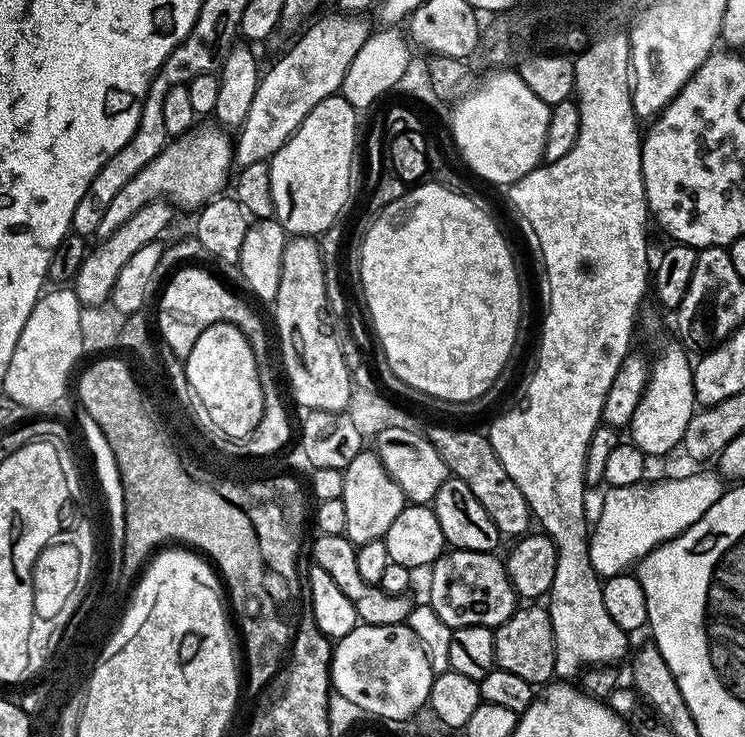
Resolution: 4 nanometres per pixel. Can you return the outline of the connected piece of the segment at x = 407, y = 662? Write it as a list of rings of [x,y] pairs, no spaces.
[[[357,623],[350,634],[335,641],[332,648],[332,688],[335,695],[348,699],[361,713],[369,712],[372,716],[381,716],[384,720],[408,720],[421,707],[427,705],[434,673],[430,658],[418,642],[418,634],[403,624],[365,624]]]

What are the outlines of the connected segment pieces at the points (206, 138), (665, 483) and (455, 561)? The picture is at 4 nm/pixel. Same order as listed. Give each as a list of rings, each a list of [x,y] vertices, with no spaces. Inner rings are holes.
[[[197,123],[186,134],[177,136],[171,142],[165,144],[163,150],[158,154],[158,158],[154,158],[154,162],[150,162],[150,166],[138,170],[138,174],[134,174],[134,178],[130,178],[130,182],[126,182],[126,186],[122,186],[122,191],[111,200],[106,214],[102,214],[102,222],[98,225],[96,236],[100,240],[110,238],[110,234],[114,234],[114,230],[118,230],[118,226],[122,226],[122,222],[130,222],[130,218],[134,214],[138,214],[138,210],[142,210],[142,206],[153,204],[155,200],[161,198],[167,198],[176,206],[185,204],[186,207],[192,208],[191,210],[199,209],[207,204],[208,201],[214,200],[221,195],[227,189],[224,188],[227,184],[229,187],[230,177],[233,175],[233,172],[233,137],[223,127],[217,126],[215,123]]]
[[[715,471],[712,472],[676,476],[673,480],[660,480],[657,484],[644,482],[625,488],[608,488],[605,491],[604,505],[600,508],[600,517],[597,520],[595,517],[588,538],[590,562],[598,575],[601,578],[621,575],[625,570],[639,564],[642,557],[653,552],[658,545],[694,526],[694,522],[698,522],[698,518],[702,518],[702,514],[706,514],[706,510],[710,510],[710,506],[714,506],[714,502],[718,502],[720,495],[726,491],[726,484],[723,484],[725,481]]]
[[[448,550],[430,566],[432,581],[428,584],[427,603],[448,628],[486,626],[496,629],[516,613],[518,597],[508,577],[508,569],[496,552]]]

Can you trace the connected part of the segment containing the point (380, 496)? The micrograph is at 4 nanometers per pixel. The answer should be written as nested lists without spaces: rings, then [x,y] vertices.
[[[361,450],[350,462],[342,469],[344,474],[344,485],[340,499],[346,506],[346,526],[343,535],[347,536],[350,543],[357,546],[366,542],[383,540],[384,535],[390,530],[390,522],[402,514],[406,506],[406,501],[398,482],[386,474],[382,462],[376,457],[375,451]]]

